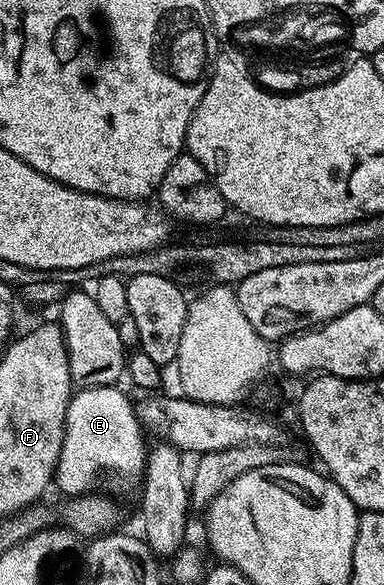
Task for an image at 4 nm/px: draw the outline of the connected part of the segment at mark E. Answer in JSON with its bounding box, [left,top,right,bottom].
[54,385,146,496]

